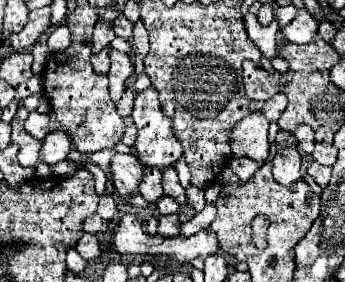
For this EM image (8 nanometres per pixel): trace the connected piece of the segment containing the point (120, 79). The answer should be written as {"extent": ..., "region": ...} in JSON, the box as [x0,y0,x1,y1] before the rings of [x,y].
{"extent":[108,49,134,103],"region":[[[110,49],[110,59],[112,59],[112,65],[110,65],[110,71],[108,71],[110,99],[114,103],[118,103],[120,97],[122,97],[122,91],[124,91],[124,81],[134,75],[134,63],[132,63],[130,55],[114,51],[114,49]]]}

